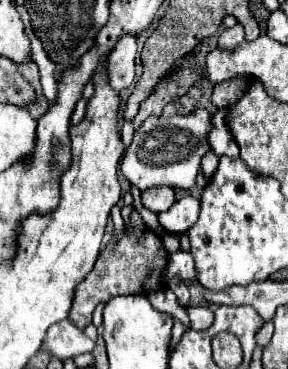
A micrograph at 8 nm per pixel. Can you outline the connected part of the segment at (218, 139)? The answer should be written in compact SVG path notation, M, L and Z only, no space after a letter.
M221 108L213 114L213 122L215 122L215 130L211 130L211 148L215 150L217 156L229 156L229 158L239 158L239 146L235 142L235 138L231 138L231 130L227 130L227 110L229 108Z

